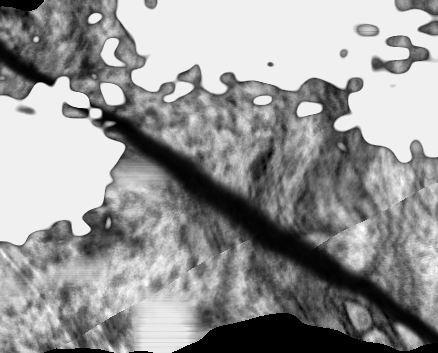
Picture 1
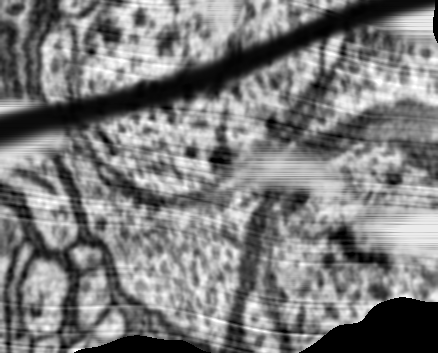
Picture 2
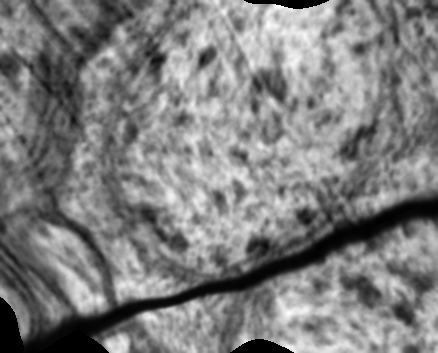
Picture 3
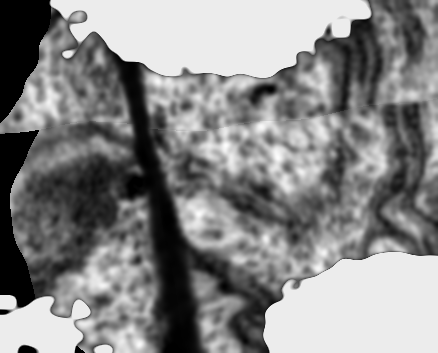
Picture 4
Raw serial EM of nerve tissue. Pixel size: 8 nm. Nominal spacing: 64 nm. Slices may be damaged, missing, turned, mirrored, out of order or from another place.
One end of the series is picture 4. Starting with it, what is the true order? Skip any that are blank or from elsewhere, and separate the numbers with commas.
4, 1, 3, 2

